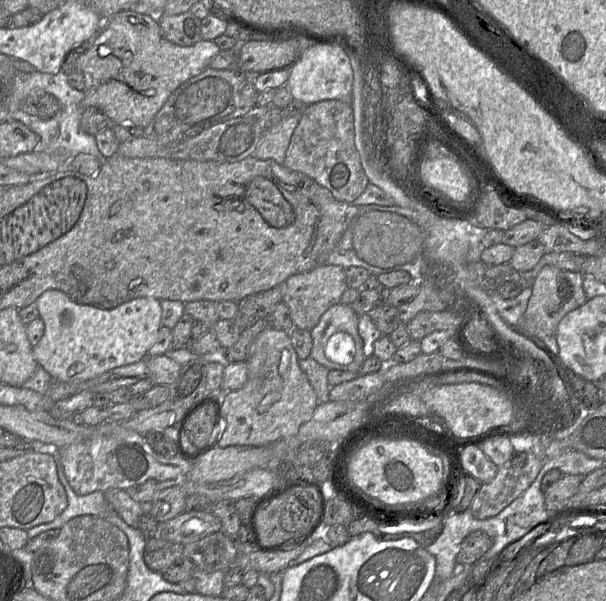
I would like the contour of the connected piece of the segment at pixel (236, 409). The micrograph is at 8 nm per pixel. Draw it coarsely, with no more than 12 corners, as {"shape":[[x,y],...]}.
{"shape":[[267,327],[224,392],[219,447],[296,435],[318,406],[289,332]]}

